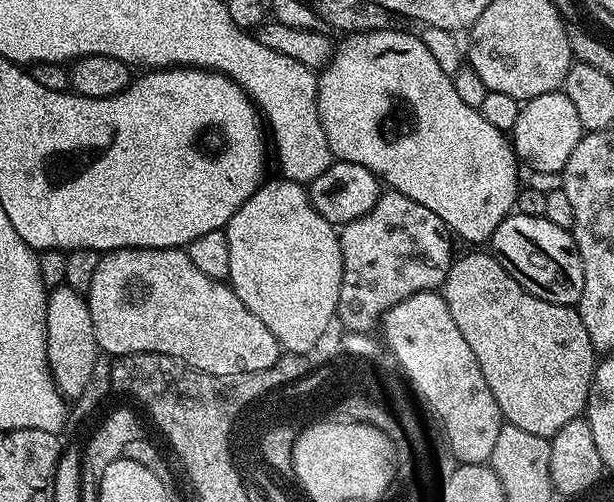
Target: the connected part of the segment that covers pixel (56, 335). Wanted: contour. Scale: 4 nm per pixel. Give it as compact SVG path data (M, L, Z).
M57 286L48 291L47 300L47 364L51 368L51 376L55 380L57 390L67 400L76 400L83 396L83 392L90 382L91 372L99 353L95 324L91 324L91 312L86 295L80 290L72 290L70 286Z

